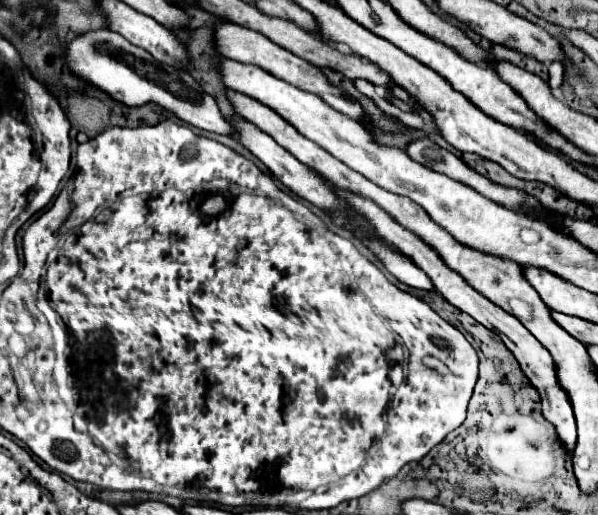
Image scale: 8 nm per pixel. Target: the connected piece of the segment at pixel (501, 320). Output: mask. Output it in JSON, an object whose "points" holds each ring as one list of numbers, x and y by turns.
{"points":[[335,189,335,193,337,193,341,199,347,199,347,203,351,203,351,207,355,207,355,211,363,213,387,243,391,243,395,249,399,249,403,255,407,255,419,269,423,269,423,271,429,275,429,279,433,281,435,289,437,289,449,303,453,303,453,305,455,305,457,309,461,309,461,311,469,313,475,321,479,321,481,325,485,325,487,329,491,329,493,333,497,333,497,335,503,339,503,343,507,345,507,349,511,349,511,353,513,353,515,359,519,361,519,365,521,365,523,373,527,375,527,379,531,381,531,385,539,391,541,403,543,403,543,415,545,415,545,419,555,425,557,435,559,435,559,439,565,443,565,447,567,447,567,449,575,449,577,433,575,433,575,417,573,417,571,403,569,403,565,391,561,389,561,385,559,385,559,381,557,381,557,377,555,377,555,363,553,363,551,355,549,355,547,351,543,351,543,347,539,347,539,343,535,343,535,337,533,337,513,315,507,315,501,307,495,307,495,303,491,303,489,299,483,299,483,295,479,295,459,273,451,271,451,269,443,263,443,259,441,259,429,245,425,245,425,243,423,243,417,235,413,235,411,231,399,227,399,223,395,223,395,221,393,221,383,209,379,209,373,201,363,199,363,197,359,197,359,195,355,195,355,193,349,193,349,191,341,191,341,189]]}

